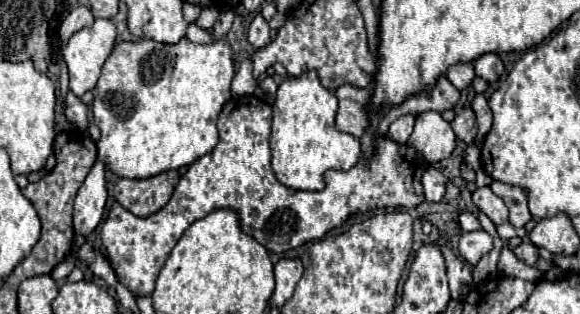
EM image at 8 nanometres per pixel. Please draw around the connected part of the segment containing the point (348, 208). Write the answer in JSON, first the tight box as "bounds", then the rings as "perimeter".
{"bounds":[101,95,429,297],"perimeter":[[[255,95],[231,97],[217,119],[219,143],[213,151],[189,165],[163,209],[149,217],[137,217],[117,201],[111,205],[101,225],[101,241],[117,279],[135,297],[149,297],[153,293],[155,279],[183,231],[217,209],[237,211],[241,231],[271,251],[271,243],[281,249],[295,249],[313,239],[321,239],[327,231],[341,227],[351,213],[415,207],[423,201],[421,175],[429,163],[413,147],[399,145],[389,137],[377,141],[377,149],[369,161],[361,159],[349,171],[325,171],[325,187],[321,191],[283,187],[271,171],[271,117],[273,113],[267,101]]]}

